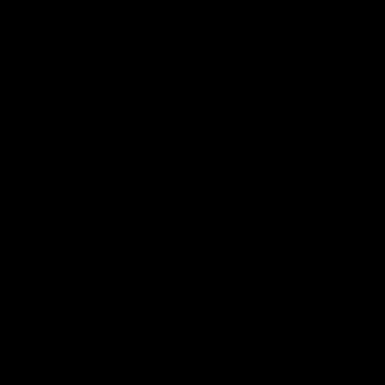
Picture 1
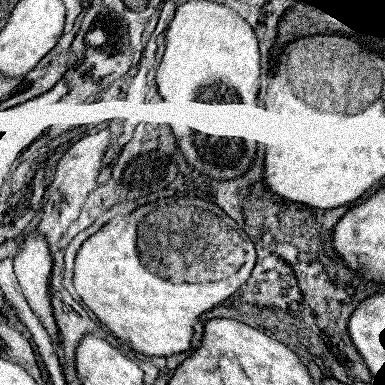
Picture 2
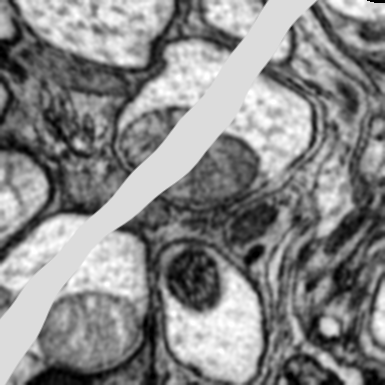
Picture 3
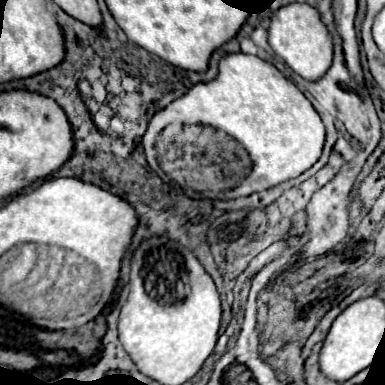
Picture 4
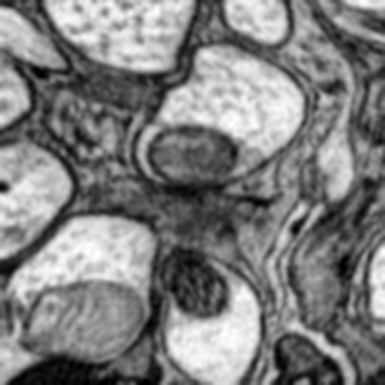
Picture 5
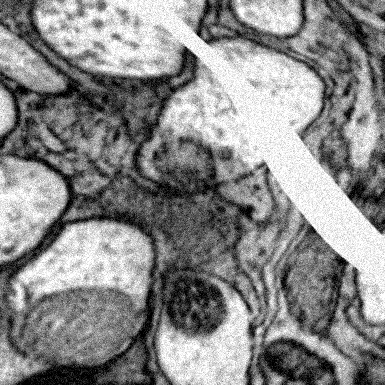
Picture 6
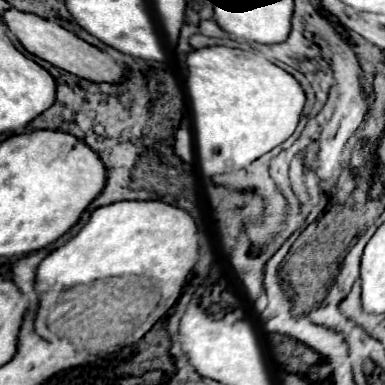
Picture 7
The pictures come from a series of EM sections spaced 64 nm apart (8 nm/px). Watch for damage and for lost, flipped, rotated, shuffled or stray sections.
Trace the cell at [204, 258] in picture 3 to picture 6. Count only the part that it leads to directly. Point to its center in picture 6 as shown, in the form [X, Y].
[204, 339]

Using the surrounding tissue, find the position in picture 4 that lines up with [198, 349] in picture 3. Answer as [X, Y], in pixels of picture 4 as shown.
[146, 337]

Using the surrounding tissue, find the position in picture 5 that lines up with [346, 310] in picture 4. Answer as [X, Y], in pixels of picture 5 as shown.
[375, 258]

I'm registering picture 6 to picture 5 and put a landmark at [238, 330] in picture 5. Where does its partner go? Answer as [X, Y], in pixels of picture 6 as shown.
[226, 340]

